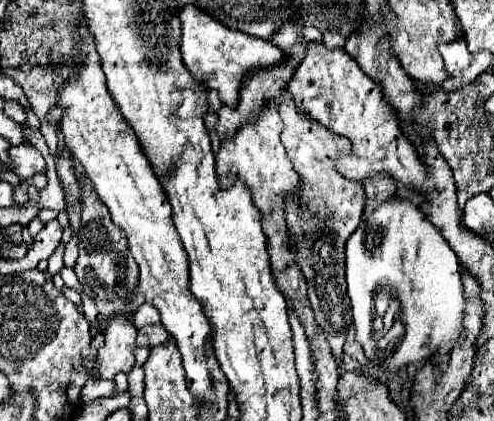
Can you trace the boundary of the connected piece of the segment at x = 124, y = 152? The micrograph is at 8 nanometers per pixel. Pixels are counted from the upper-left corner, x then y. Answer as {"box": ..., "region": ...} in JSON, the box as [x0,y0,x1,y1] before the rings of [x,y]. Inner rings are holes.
{"box":[57,19,211,399],"region":[[[87,19],[77,27],[77,47],[85,57],[85,67],[79,73],[73,73],[71,81],[61,87],[57,97],[65,109],[63,119],[59,121],[65,145],[83,167],[85,177],[93,183],[101,201],[109,207],[113,223],[125,231],[131,255],[139,265],[139,289],[145,293],[147,303],[157,307],[161,325],[181,351],[191,393],[197,399],[203,399],[205,391],[211,389],[205,355],[205,339],[211,335],[211,325],[201,303],[197,303],[195,295],[189,291],[185,249],[181,247],[181,239],[177,239],[177,231],[173,231],[169,201],[165,199],[149,161],[139,149],[133,129],[121,119],[121,113],[105,87],[105,75],[101,75],[101,63]]]}

